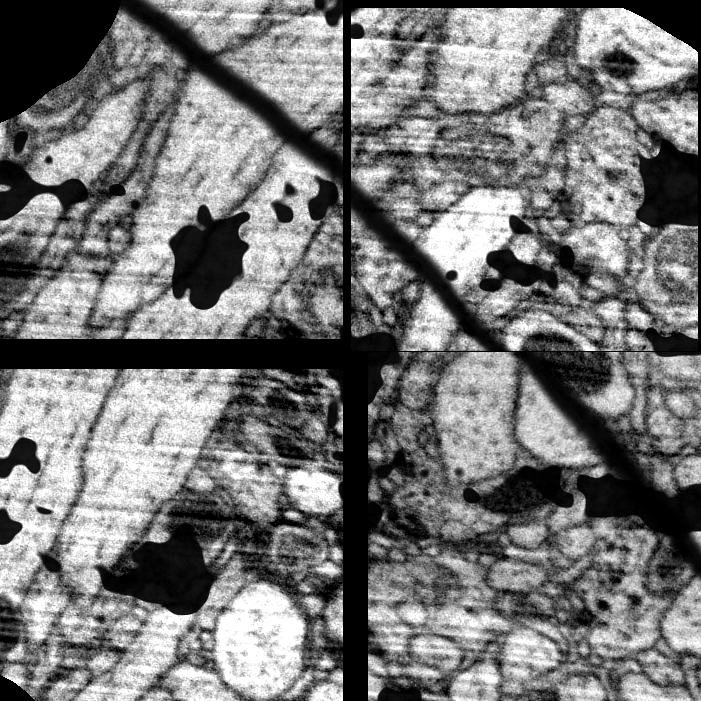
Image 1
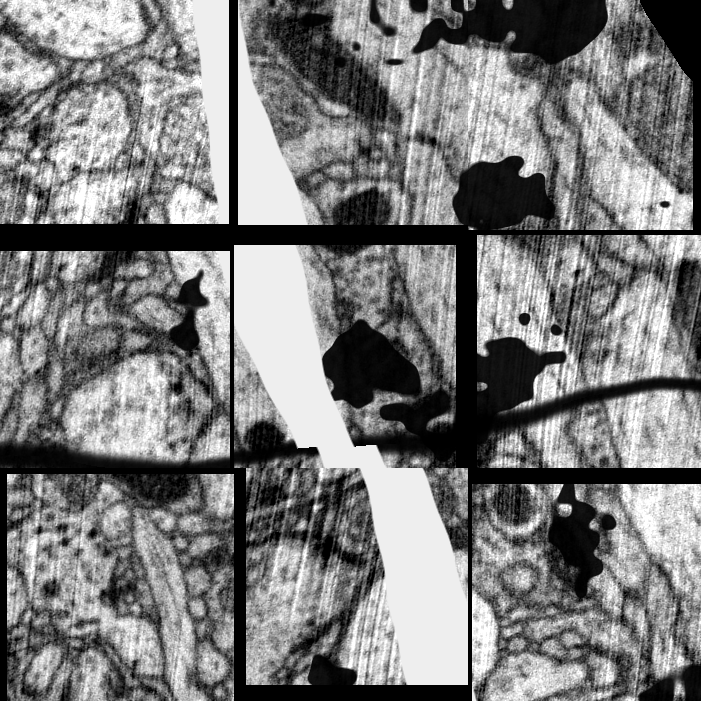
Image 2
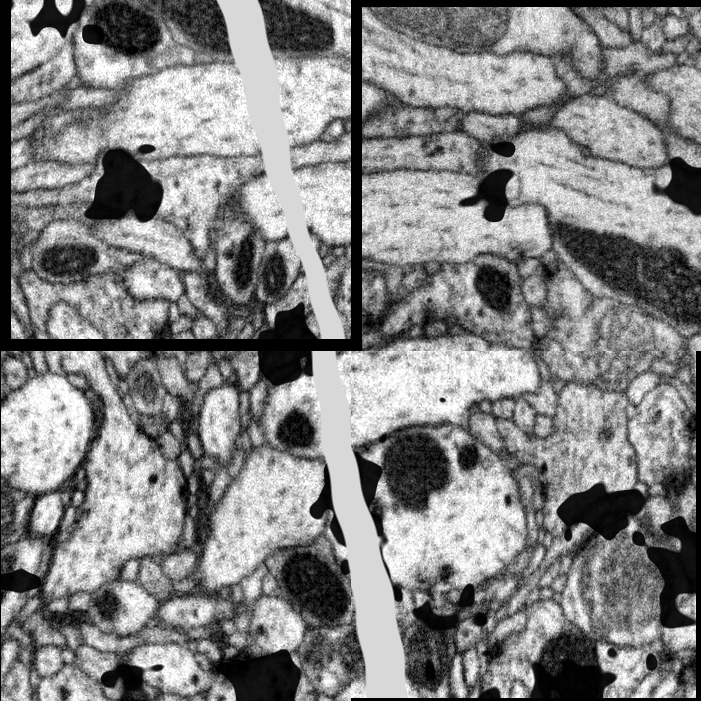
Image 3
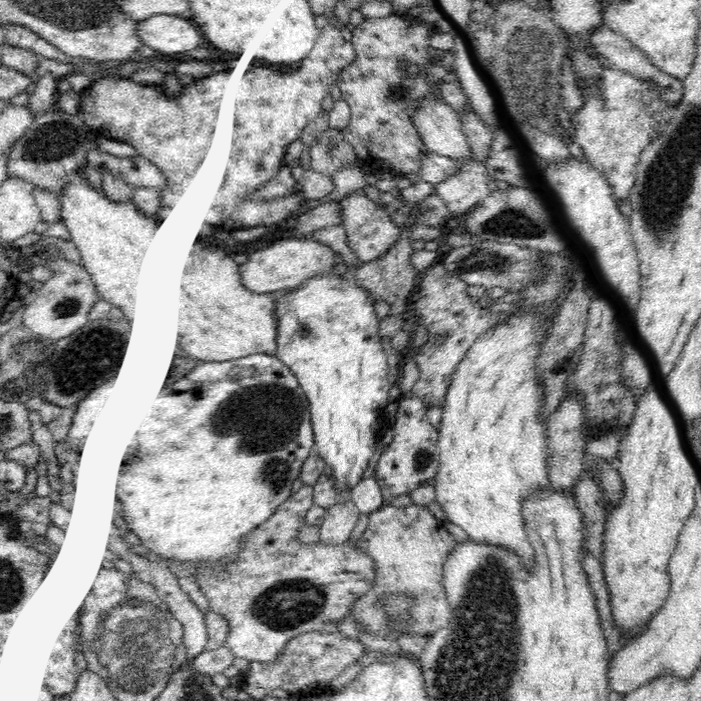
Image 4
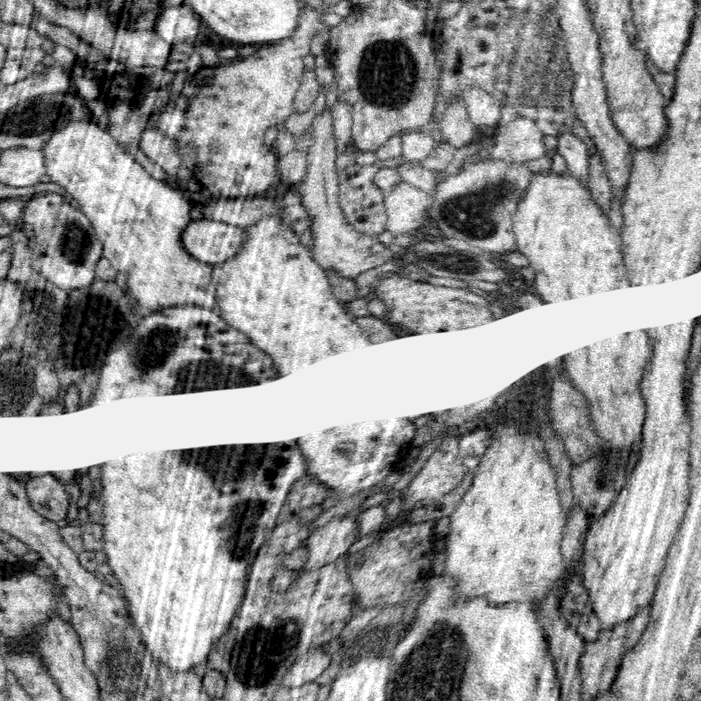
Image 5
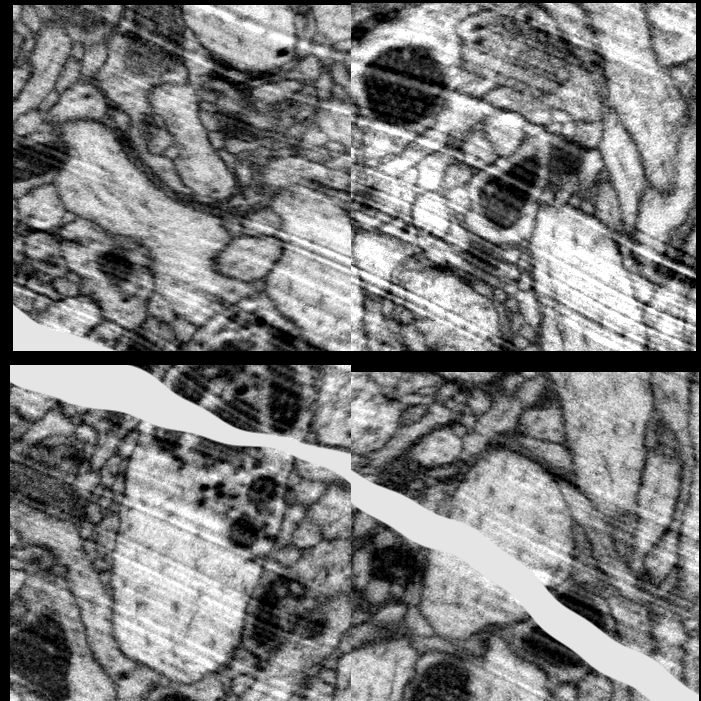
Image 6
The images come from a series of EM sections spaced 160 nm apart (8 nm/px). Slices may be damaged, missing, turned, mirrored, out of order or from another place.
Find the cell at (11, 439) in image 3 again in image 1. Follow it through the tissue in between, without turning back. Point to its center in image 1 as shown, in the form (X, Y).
(261, 634)

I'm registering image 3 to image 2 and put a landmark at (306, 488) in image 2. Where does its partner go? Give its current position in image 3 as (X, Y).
(204, 452)

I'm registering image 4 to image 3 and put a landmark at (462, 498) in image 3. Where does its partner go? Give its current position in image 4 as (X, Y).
(234, 459)

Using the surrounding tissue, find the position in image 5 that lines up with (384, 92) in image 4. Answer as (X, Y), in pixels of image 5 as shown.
(372, 71)

